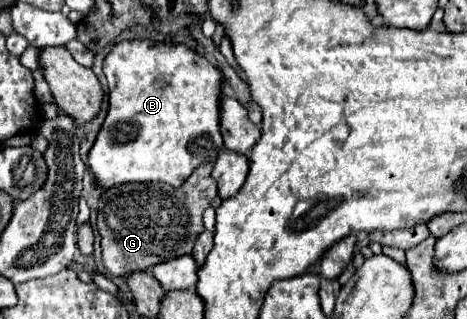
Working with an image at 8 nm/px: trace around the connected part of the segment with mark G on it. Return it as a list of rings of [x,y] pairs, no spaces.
[[[211,163],[197,167],[179,189],[153,183],[151,191],[151,183],[125,183],[103,191],[97,229],[101,235],[103,265],[113,277],[125,277],[129,271],[149,271],[157,263],[191,253],[197,235],[203,231],[203,213],[217,197],[211,169]]]

